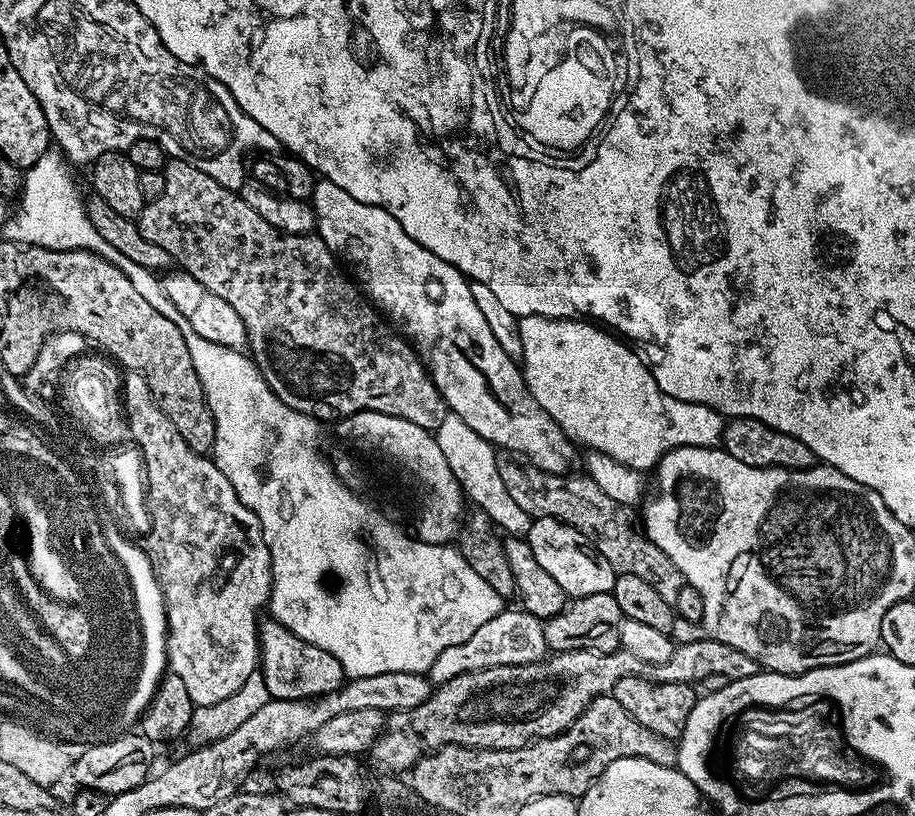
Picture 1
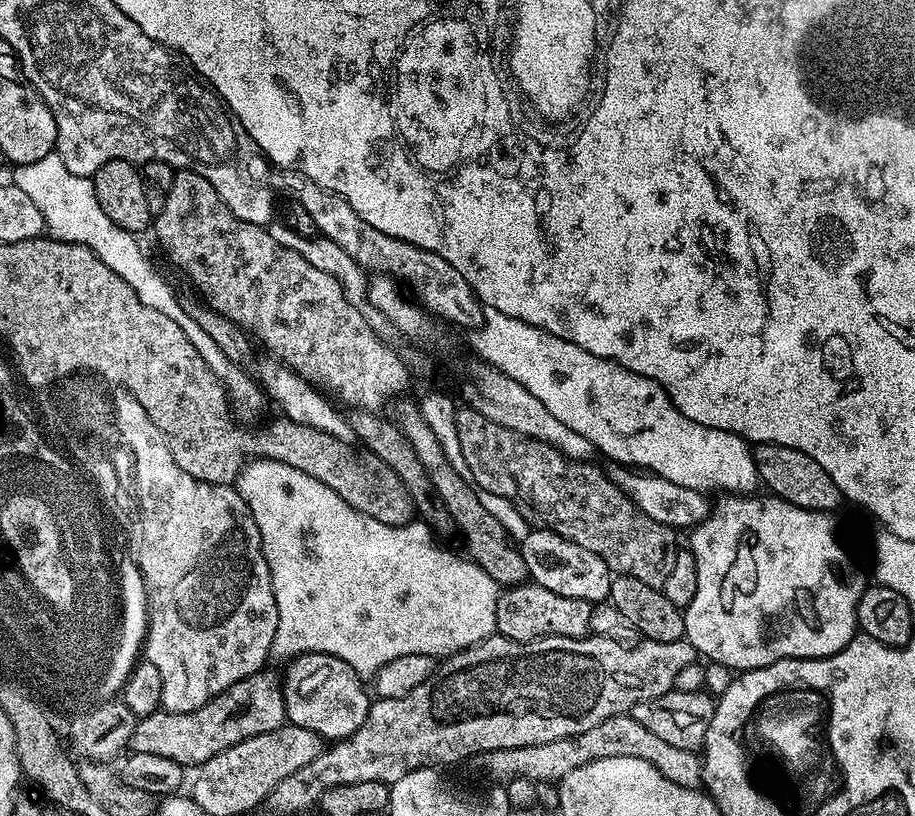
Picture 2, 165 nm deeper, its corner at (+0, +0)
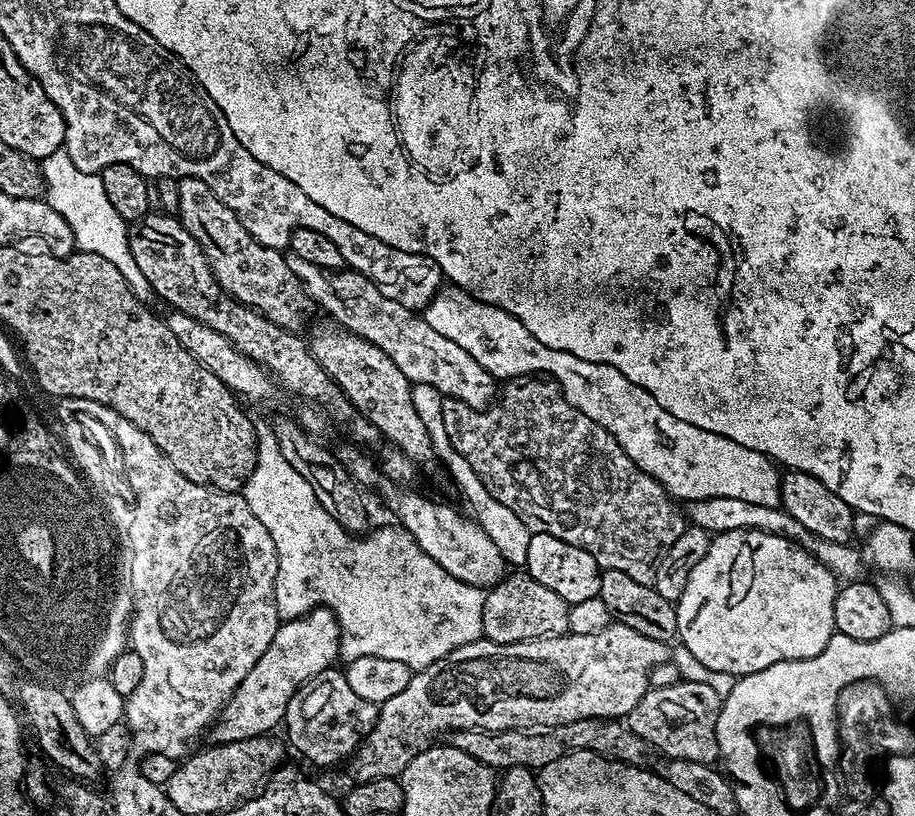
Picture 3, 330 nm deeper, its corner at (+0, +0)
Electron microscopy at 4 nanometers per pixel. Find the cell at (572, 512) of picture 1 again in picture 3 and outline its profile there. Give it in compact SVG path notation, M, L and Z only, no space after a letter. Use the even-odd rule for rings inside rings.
M524 378L517 384L520 385L513 392L505 394L504 401L502 401L502 396L499 403L485 409L471 408L461 400L441 399L442 426L446 426L446 434L450 434L450 442L454 446L454 450L458 450L458 454L462 454L462 458L466 458L466 462L470 462L470 466L474 466L474 474L478 474L478 478L482 478L482 486L486 486L486 490L490 490L490 494L494 498L498 498L498 502L502 502L502 506L510 506L510 510L514 510L514 514L518 514L518 518L522 518L522 522L528 527L529 532L533 534L545 532L554 538L562 538L562 542L570 542L570 546L578 546L582 550L586 550L586 554L590 554L600 563L601 569L622 570L622 574L634 578L634 582L655 585L656 571L660 560L666 554L666 550L670 550L670 546L674 546L674 538L678 538L678 534L684 532L685 513L681 509L679 512L675 508L677 505L669 492L652 475L646 474L637 461L631 460L626 454L626 450L622 450L622 446L618 446L618 442L606 429L598 426L598 422L590 422L590 418L586 418L584 412L577 412L576 407L570 406L570 402L564 400L565 393L556 385L555 380L551 378Z

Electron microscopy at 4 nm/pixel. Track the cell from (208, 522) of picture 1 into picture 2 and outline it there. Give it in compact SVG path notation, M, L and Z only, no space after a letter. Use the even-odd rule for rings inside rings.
M127 394L119 395L112 396L113 405L116 407L118 430L126 438L128 446L136 448L139 457L138 464L134 468L134 474L136 474L136 493L134 493L134 496L139 501L138 529L140 528L140 545L136 548L134 559L140 565L140 573L144 579L144 589L148 595L146 659L154 662L154 666L158 666L158 674L162 674L163 711L189 712L190 710L198 710L198 706L206 706L206 702L210 702L210 698L222 694L222 690L234 686L234 682L261 671L267 665L264 663L269 663L270 646L274 642L274 630L278 630L278 602L274 598L272 575L264 557L260 531L252 517L252 511L248 509L246 502L241 498L235 487L227 484L202 482L198 478L186 474L186 470L182 470L182 466L178 466L178 462L174 462L174 454L170 450L168 439L164 437L162 430L158 430L158 426L154 426L150 414L146 414L146 410L142 407L142 402L138 402L138 398Z

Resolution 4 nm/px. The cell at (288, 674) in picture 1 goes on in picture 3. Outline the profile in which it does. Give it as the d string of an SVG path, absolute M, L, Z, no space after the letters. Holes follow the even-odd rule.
M339 667L327 668L303 685L294 694L294 698L290 698L290 706L286 710L283 723L283 727L288 728L287 743L291 747L293 744L312 764L347 761L374 726L377 711L377 705L354 694L350 682L346 682Z

